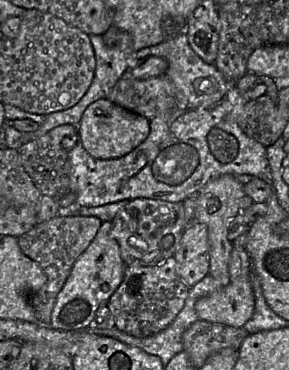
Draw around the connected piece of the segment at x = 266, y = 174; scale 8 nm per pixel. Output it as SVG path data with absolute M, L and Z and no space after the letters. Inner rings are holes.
M171 33L163 42L131 53L131 57L141 60L152 56L168 62L164 75L175 87L175 108L150 120L148 137L123 157L107 160L94 158L81 142L70 149L70 191L76 194L76 203L97 207L136 198L182 202L196 196L210 180L223 174L235 175L243 185L255 177L271 184L267 147L247 136L238 125L238 116L244 105L267 91L260 75L249 73L236 82L231 81L215 64L206 63L199 56L184 34L176 37ZM201 78L209 79L198 80ZM198 81L203 82L201 88L218 83L219 89L216 92L201 92Z

